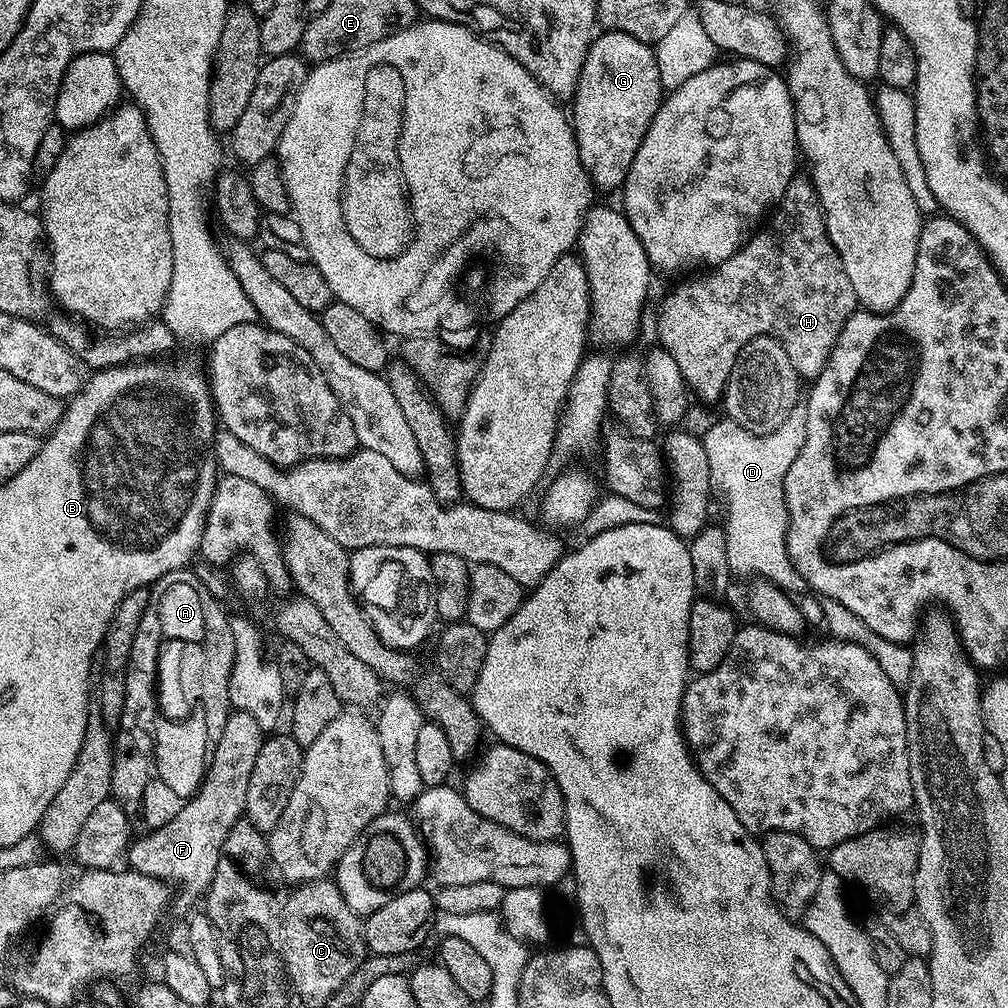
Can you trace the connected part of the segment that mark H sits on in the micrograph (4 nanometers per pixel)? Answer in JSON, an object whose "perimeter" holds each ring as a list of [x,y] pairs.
{"perimeter":[[[803,174],[793,176],[786,194],[767,223],[749,236],[734,255],[726,258],[726,262],[715,265],[704,274],[704,280],[688,280],[665,298],[656,332],[660,335],[659,347],[678,362],[678,370],[682,370],[689,393],[708,404],[715,400],[717,403],[723,397],[730,370],[734,370],[736,355],[746,342],[759,336],[777,340],[786,350],[797,374],[805,381],[815,381],[834,350],[842,326],[858,308],[854,286],[850,286],[850,278],[846,278],[846,270],[842,270],[842,262],[826,234],[816,187]]]}

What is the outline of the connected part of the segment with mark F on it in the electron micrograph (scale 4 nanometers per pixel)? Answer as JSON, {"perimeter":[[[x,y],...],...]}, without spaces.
{"perimeter":[[[229,711],[220,740],[207,761],[200,789],[182,810],[178,810],[178,814],[174,814],[174,818],[170,818],[170,822],[136,838],[140,840],[131,841],[126,852],[127,867],[133,872],[156,876],[173,885],[176,883],[188,896],[207,893],[218,866],[220,845],[236,821],[244,816],[250,770],[254,770],[254,761],[258,759],[258,750],[265,739],[265,733],[250,714]]]}

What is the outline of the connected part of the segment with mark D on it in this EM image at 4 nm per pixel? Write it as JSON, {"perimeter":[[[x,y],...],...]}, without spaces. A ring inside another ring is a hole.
{"perimeter":[[[798,406],[770,434],[754,434],[727,418],[714,421],[702,432],[712,491],[719,503],[720,500],[724,503],[722,527],[726,534],[726,554],[730,554],[730,570],[737,577],[768,580],[789,594],[803,593],[806,588],[802,574],[790,562],[786,546],[788,511],[784,483],[794,458],[798,458],[798,450],[802,450],[802,442],[806,442],[807,417],[807,407]]]}

